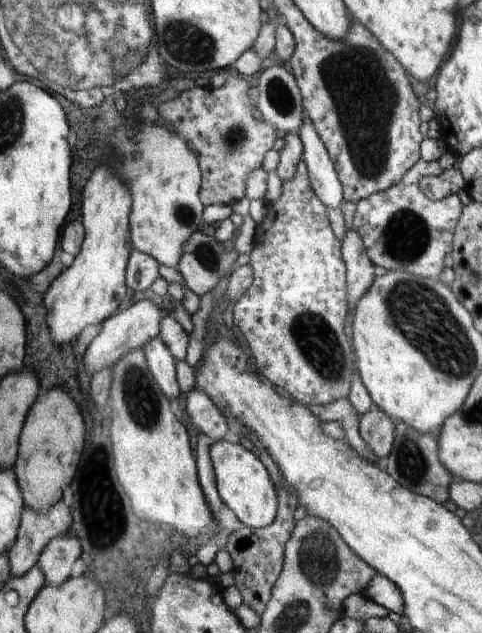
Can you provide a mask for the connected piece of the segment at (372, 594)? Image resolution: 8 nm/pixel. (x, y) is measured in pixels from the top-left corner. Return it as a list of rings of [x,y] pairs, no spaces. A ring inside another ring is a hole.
[[[381,574],[374,575],[374,579],[368,583],[364,594],[388,612],[395,612],[403,616],[404,601],[402,599],[404,597],[400,593],[400,587],[388,577]]]

